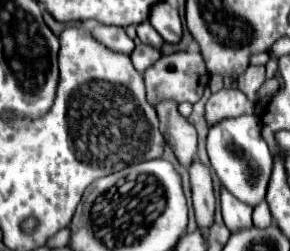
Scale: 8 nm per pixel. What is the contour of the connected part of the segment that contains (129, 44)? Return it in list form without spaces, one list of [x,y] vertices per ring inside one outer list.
[[[98,24],[92,28],[92,36],[102,42],[104,46],[116,50],[116,52],[122,52],[122,54],[130,54],[134,50],[134,42],[128,38],[126,30],[124,28],[118,28],[118,26],[104,26],[104,24]]]

